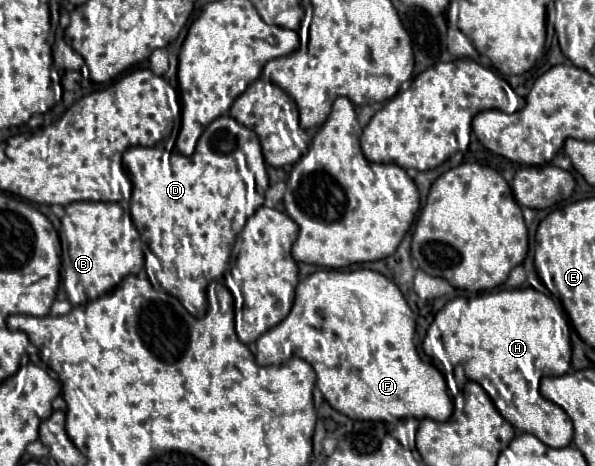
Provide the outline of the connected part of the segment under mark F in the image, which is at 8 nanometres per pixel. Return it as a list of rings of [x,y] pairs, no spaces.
[[[370,269],[358,271],[316,271],[296,287],[296,301],[288,317],[258,337],[256,361],[260,365],[280,365],[290,357],[308,361],[316,375],[316,387],[326,401],[340,413],[364,421],[398,421],[398,419],[434,419],[448,421],[454,403],[448,395],[444,375],[430,363],[422,361],[414,345],[414,317],[400,289],[384,275]]]

